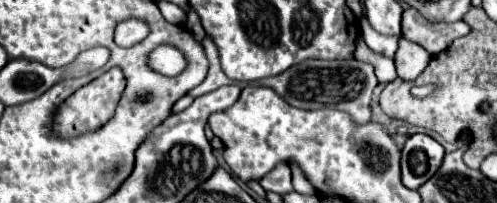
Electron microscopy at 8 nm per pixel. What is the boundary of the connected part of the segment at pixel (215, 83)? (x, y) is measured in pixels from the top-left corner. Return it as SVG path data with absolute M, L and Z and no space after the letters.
M205 36L202 45L209 61L208 77L206 81L200 85L200 89L206 89L206 93L214 91L216 87L222 87L222 85L233 84L234 81L229 79L224 73L222 73L222 67L220 67L220 60L218 57L217 47L213 44L213 41L209 36Z

